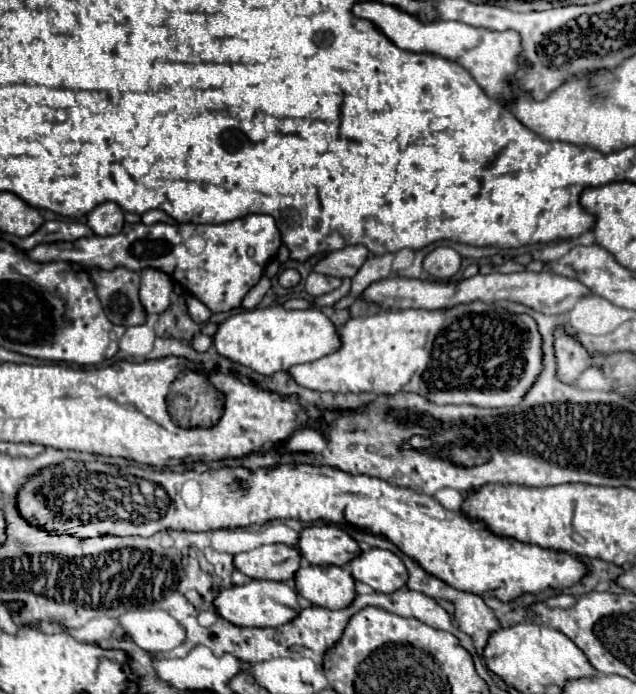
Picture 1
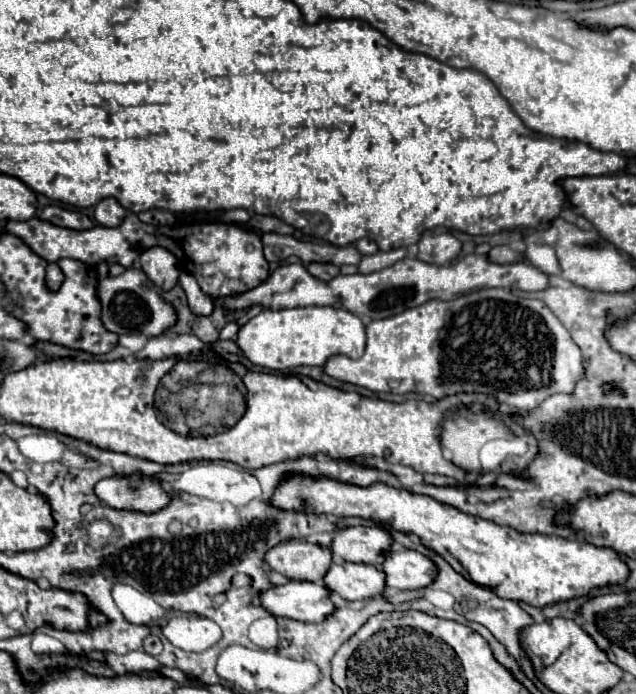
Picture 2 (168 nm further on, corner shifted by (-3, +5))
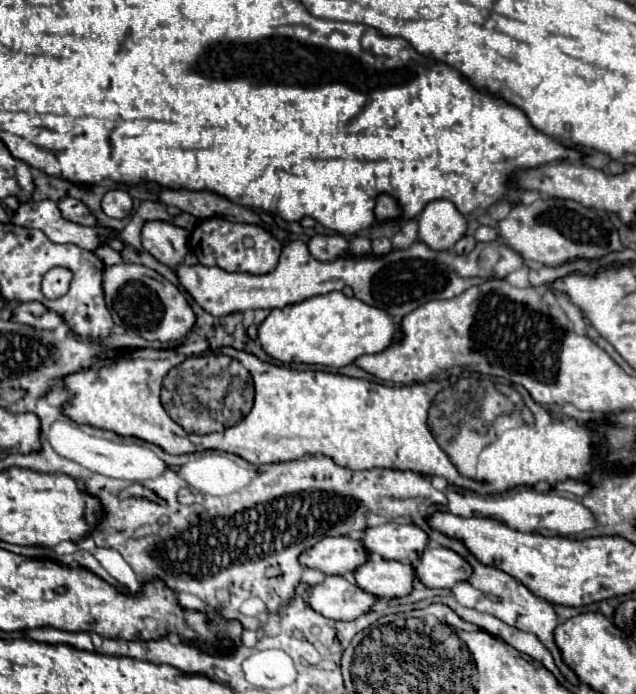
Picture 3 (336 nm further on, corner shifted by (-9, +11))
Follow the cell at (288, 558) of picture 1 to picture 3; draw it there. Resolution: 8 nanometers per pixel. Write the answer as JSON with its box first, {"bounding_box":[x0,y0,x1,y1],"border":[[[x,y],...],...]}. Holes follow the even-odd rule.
{"bounding_box":[299,537,367,575],"border":[[[323,537],[317,545],[301,553],[299,561],[305,567],[323,571],[325,575],[343,575],[355,571],[367,561],[367,551],[361,541],[347,537]]]}

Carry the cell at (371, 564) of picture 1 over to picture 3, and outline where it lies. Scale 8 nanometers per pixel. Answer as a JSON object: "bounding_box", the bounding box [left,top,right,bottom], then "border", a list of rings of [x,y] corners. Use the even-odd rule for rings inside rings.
{"bounding_box":[415,545,471,589],"border":[[[429,545],[415,565],[417,581],[425,587],[449,589],[471,575],[471,567],[451,549]]]}

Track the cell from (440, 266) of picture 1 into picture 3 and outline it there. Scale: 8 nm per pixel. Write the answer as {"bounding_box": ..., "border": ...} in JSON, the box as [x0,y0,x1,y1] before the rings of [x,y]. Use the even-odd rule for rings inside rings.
{"bounding_box":[419,201,467,251],"border":[[[431,201],[419,215],[419,239],[433,251],[449,251],[465,235],[467,223],[451,201]]]}

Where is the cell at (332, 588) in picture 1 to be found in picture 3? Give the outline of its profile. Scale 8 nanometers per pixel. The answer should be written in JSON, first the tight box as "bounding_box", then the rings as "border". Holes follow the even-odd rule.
{"bounding_box":[355,557,415,597],"border":[[[371,557],[355,569],[355,581],[375,597],[405,597],[413,589],[415,571],[413,565]]]}

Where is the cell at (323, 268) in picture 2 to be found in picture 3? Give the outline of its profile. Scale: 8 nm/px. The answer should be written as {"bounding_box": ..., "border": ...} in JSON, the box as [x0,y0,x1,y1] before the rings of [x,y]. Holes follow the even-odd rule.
{"bounding_box":[309,235,347,263],"border":[[[315,235],[309,241],[309,253],[321,263],[329,263],[345,257],[347,245],[347,239],[343,239],[341,235]]]}

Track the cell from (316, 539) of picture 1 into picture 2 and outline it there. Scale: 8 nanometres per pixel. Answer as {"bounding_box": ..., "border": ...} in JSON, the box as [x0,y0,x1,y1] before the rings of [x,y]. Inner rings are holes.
{"bounding_box":[331,527,393,565],"border":[[[347,527],[339,529],[331,551],[337,557],[343,557],[351,563],[367,563],[367,565],[381,565],[391,551],[393,537],[389,529],[383,527]]]}

